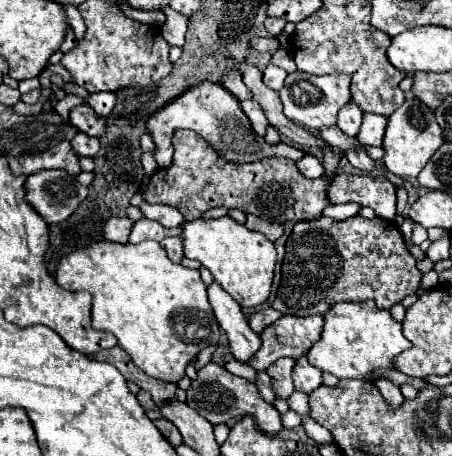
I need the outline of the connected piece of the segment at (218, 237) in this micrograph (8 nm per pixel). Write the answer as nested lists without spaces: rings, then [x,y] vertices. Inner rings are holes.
[[[231,216],[217,220],[197,218],[181,224],[183,252],[191,260],[199,260],[215,278],[215,282],[231,294],[241,308],[261,306],[271,292],[275,246],[261,232],[251,232],[243,224],[237,224]]]

